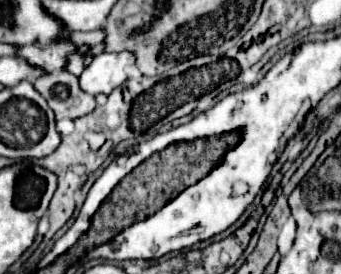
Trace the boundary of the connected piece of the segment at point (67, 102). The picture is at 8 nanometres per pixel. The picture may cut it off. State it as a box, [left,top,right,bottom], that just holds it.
[34,71,96,119]

